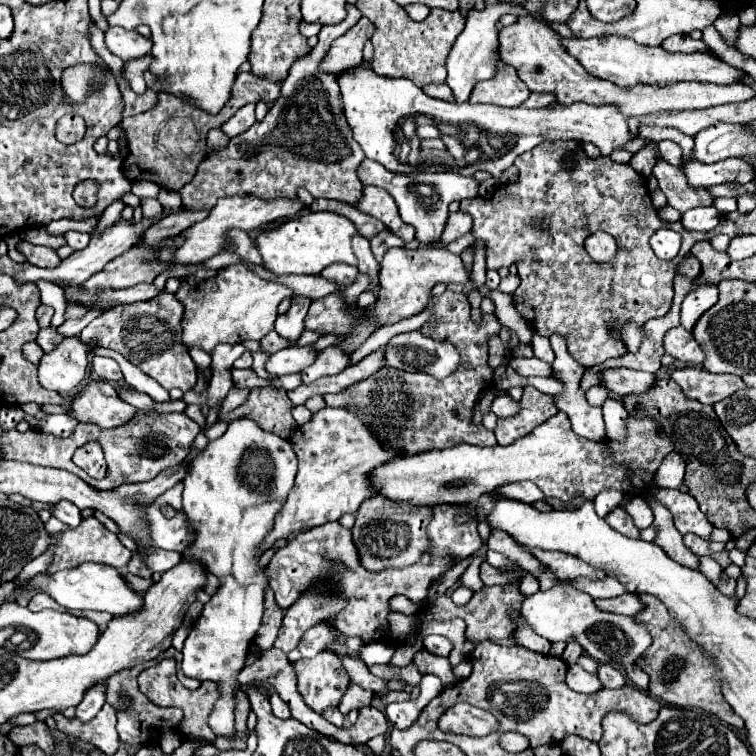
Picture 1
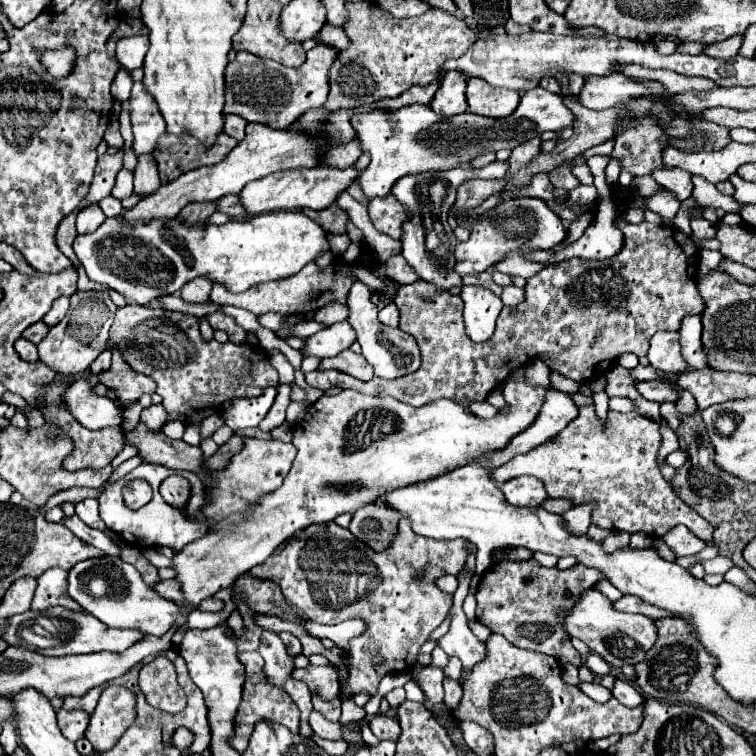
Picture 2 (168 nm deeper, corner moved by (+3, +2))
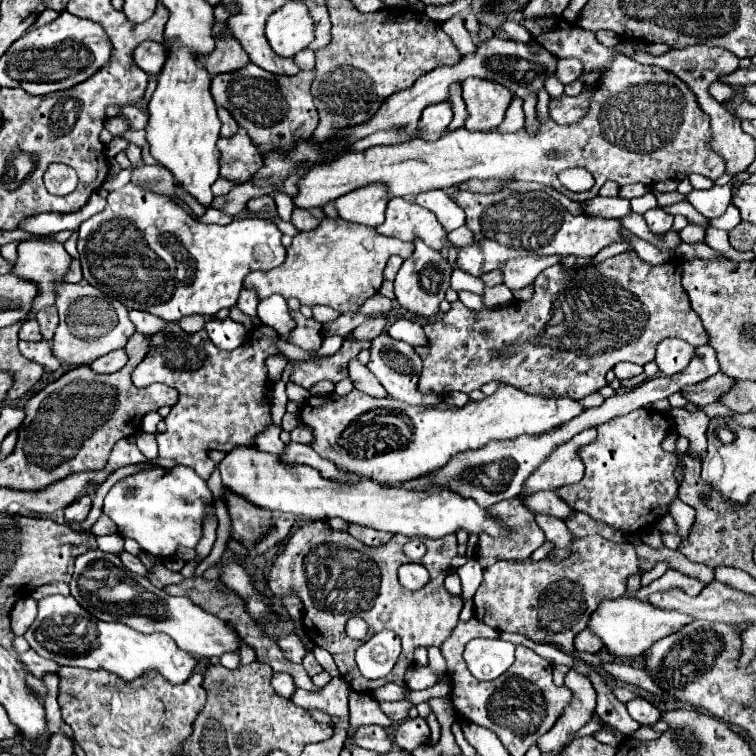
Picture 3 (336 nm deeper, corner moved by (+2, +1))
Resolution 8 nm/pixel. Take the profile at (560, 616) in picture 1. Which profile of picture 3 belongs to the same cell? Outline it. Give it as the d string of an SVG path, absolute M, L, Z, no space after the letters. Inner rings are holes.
M620 597L616 601L604 601L604 603L600 603L600 607L596 609L596 615L592 615L588 627L604 641L604 649L610 655L628 659L628 657L640 655L652 643L656 643L662 637L668 637L668 635L680 631L688 623L692 623L692 617L690 615L654 607L648 599Z

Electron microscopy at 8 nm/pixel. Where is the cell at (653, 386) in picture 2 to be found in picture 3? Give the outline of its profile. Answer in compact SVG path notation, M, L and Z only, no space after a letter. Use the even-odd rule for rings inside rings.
M718 373L712 379L706 379L704 383L696 383L694 387L684 387L682 395L688 399L688 403L708 405L708 403L714 403L716 399L724 397L732 389L732 385L734 385L734 381L728 375Z

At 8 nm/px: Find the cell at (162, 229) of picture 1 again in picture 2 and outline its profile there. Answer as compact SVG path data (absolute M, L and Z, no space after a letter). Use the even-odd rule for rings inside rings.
M223 196L221 200L216 200L217 211L227 214L229 218L237 218L243 214L243 206L239 204L239 196Z

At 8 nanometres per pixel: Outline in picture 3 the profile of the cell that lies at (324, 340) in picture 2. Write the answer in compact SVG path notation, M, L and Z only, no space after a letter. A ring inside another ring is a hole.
M382 313L380 317L374 319L366 319L356 331L352 331L348 337L350 339L374 339L376 335L382 335L388 327L388 315Z

